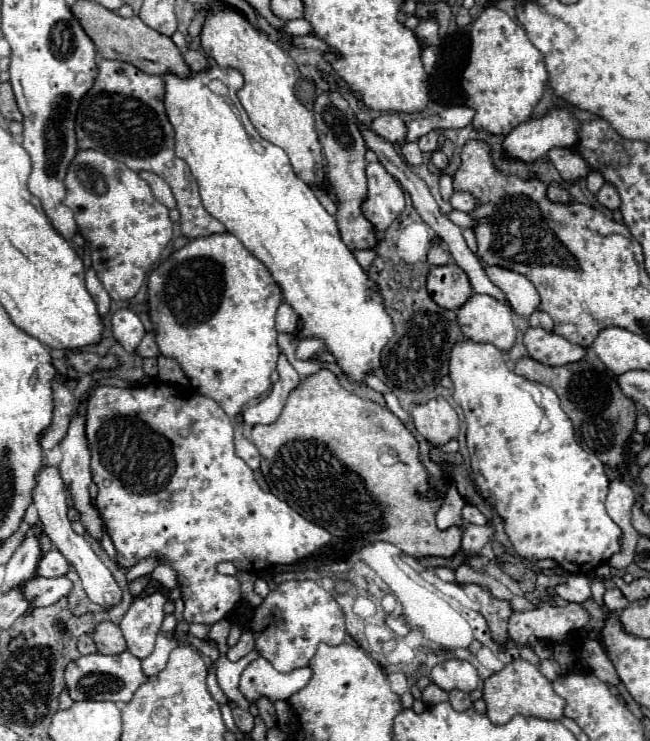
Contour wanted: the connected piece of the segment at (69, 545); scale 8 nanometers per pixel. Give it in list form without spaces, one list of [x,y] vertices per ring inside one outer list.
[[[45,467],[39,471],[37,475],[37,487],[33,491],[33,503],[39,511],[39,519],[43,523],[43,529],[45,533],[51,537],[53,541],[53,547],[59,549],[67,559],[69,563],[77,569],[81,581],[83,581],[83,587],[85,587],[85,593],[89,595],[89,599],[105,609],[117,605],[123,597],[123,591],[119,587],[119,583],[115,581],[115,577],[111,575],[111,571],[105,567],[105,563],[95,555],[95,551],[91,549],[89,541],[85,539],[85,535],[77,535],[73,529],[71,529],[71,521],[67,517],[67,493],[65,493],[65,485],[63,485],[63,479],[59,475],[59,469],[57,467]]]

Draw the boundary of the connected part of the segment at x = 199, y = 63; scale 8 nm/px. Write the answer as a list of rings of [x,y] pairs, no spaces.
[[[189,49],[189,51],[183,53],[183,57],[185,57],[185,61],[187,61],[187,65],[191,67],[193,73],[201,73],[201,71],[207,71],[211,67],[211,61],[199,51],[191,51]]]

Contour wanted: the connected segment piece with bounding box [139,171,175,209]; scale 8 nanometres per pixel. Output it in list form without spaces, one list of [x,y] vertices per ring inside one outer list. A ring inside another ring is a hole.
[[[141,171],[139,175],[141,175],[145,181],[149,181],[151,189],[153,189],[153,195],[155,195],[155,199],[157,199],[159,203],[163,203],[163,205],[169,207],[169,209],[175,207],[175,199],[173,199],[171,187],[169,187],[159,175],[155,175],[155,173],[147,173],[147,171]]]

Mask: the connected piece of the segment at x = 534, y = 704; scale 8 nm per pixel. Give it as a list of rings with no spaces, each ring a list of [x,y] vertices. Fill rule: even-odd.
[[[513,659],[507,663],[499,673],[493,673],[489,679],[483,681],[483,699],[487,703],[487,717],[495,725],[507,723],[515,715],[539,717],[539,719],[561,719],[565,701],[553,691],[551,681],[529,661]]]

